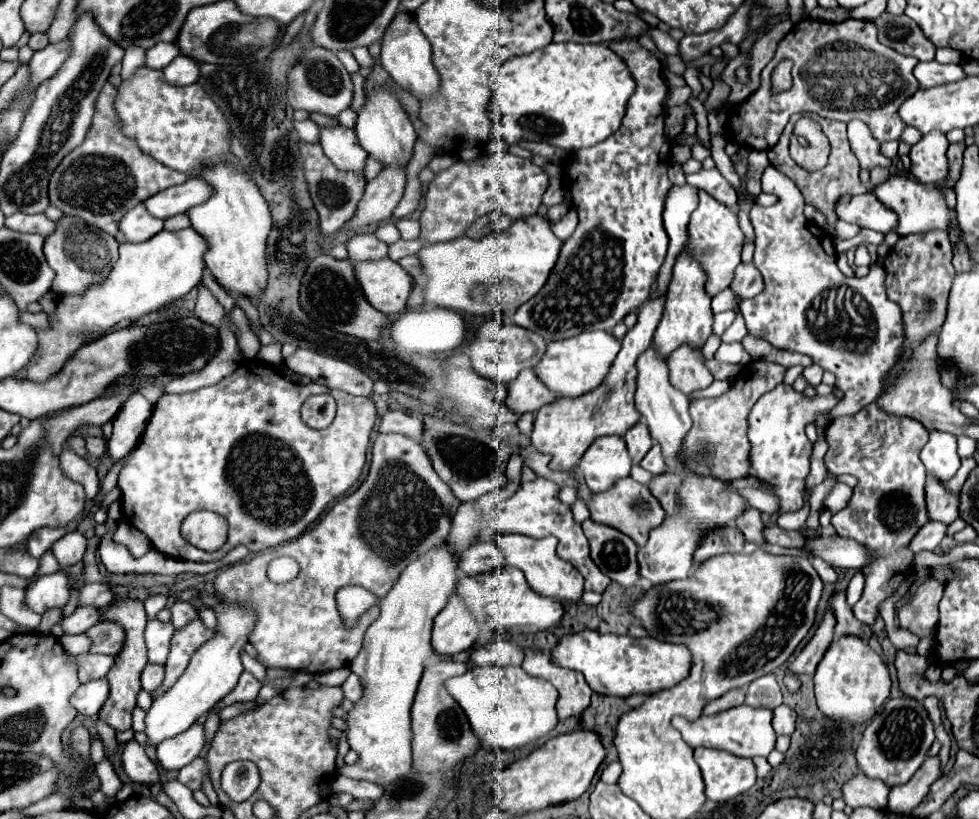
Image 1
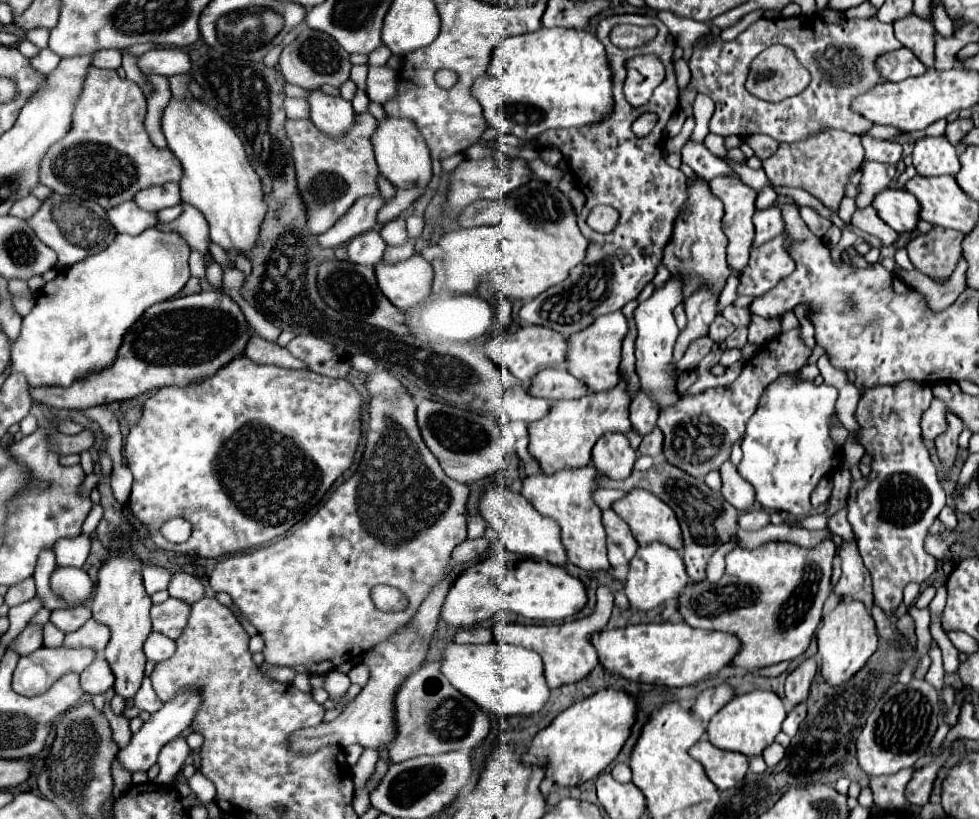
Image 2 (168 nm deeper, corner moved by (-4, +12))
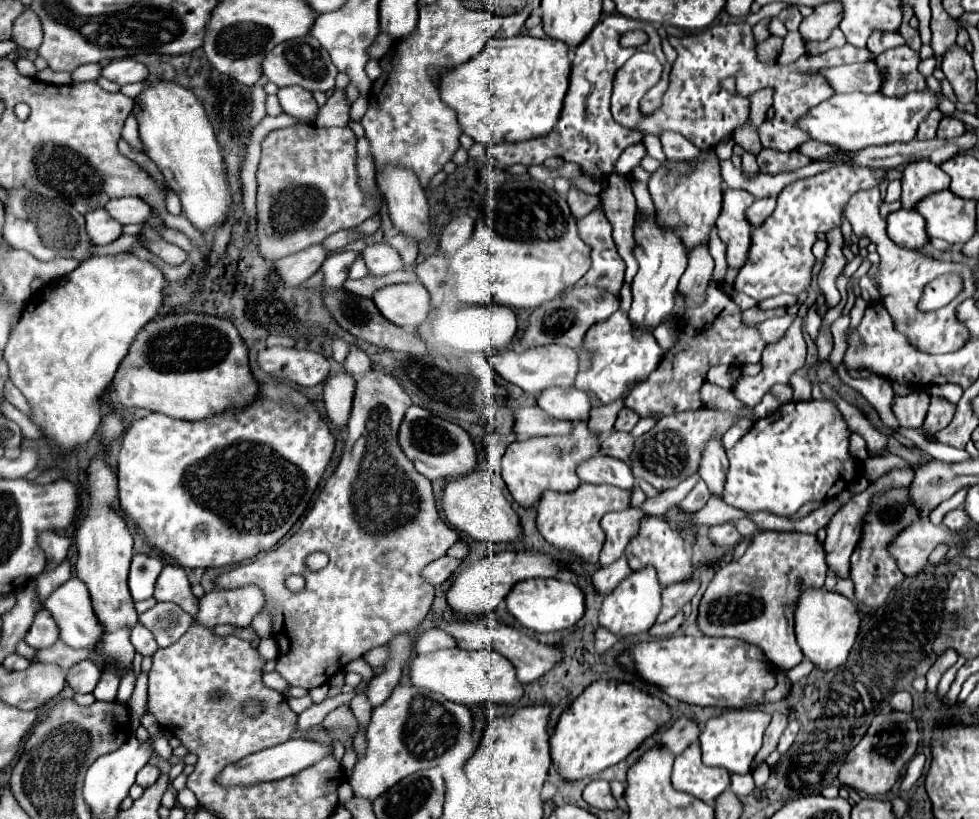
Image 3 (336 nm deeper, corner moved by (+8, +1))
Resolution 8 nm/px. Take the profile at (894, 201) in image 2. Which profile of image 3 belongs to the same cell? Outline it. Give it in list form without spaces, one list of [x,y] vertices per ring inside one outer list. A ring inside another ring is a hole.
[[[898,210],[888,218],[888,234],[902,248],[924,248],[930,244],[930,236],[926,232],[926,220],[916,210]]]

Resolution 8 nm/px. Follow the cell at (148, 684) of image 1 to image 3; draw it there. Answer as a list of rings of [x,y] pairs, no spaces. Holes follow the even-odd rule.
[[[140,622],[132,628],[132,644],[134,644],[136,652],[140,652],[142,656],[152,656],[158,650],[158,644],[156,644],[152,632],[146,626],[142,626]]]

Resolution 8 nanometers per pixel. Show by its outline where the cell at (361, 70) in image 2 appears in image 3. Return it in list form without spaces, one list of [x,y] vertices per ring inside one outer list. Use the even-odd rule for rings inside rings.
[[[334,90],[334,94],[328,98],[328,102],[318,110],[316,126],[318,128],[330,128],[330,126],[348,126],[350,118],[350,104],[346,100],[344,90]]]

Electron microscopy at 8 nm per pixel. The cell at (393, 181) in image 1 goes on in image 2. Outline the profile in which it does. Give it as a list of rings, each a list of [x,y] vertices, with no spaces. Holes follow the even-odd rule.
[[[380,193],[358,199],[348,209],[348,215],[344,215],[344,219],[336,221],[334,227],[330,227],[326,233],[318,235],[320,247],[338,247],[342,243],[348,243],[356,235],[370,231],[376,225],[376,215],[384,203],[386,201]]]

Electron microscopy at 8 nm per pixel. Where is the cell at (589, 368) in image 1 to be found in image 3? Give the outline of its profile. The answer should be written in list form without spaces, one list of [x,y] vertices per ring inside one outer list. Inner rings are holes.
[[[618,310],[608,320],[594,324],[586,334],[584,348],[592,350],[596,356],[592,360],[590,370],[578,372],[576,388],[584,392],[594,392],[604,404],[626,398],[634,384],[644,382],[650,376],[650,372],[658,366],[660,356],[664,354],[652,334],[652,328],[636,326],[624,310]],[[634,330],[640,330],[642,334],[636,336]]]

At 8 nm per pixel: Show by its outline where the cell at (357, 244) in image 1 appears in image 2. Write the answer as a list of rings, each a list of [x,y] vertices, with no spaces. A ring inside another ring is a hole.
[[[366,231],[364,235],[356,235],[348,243],[348,257],[352,263],[360,265],[376,265],[386,251],[386,243],[378,231]]]

